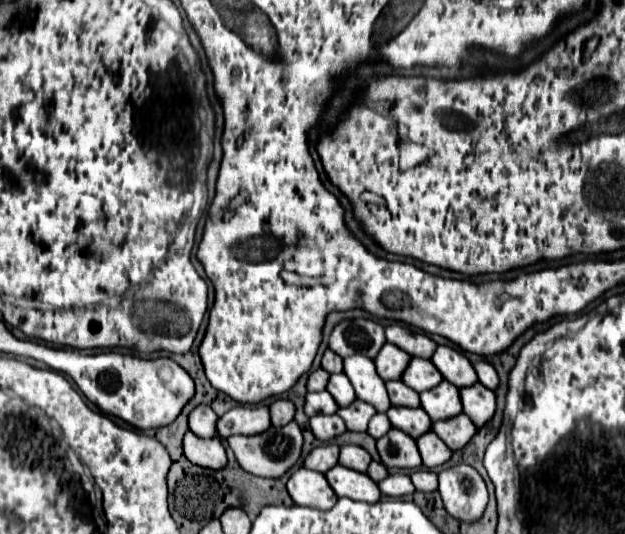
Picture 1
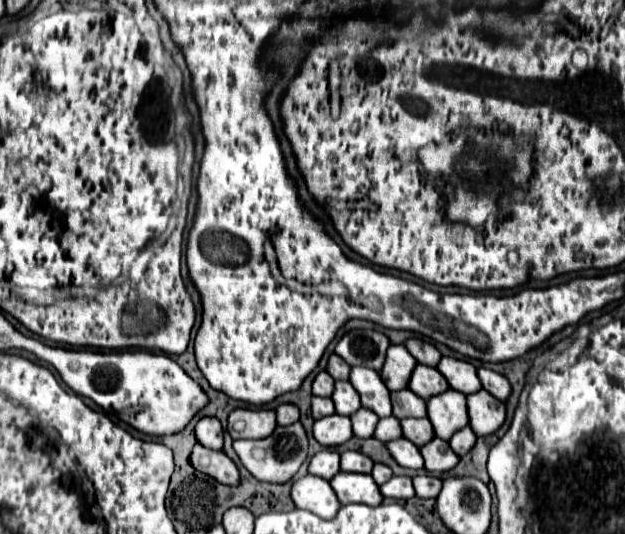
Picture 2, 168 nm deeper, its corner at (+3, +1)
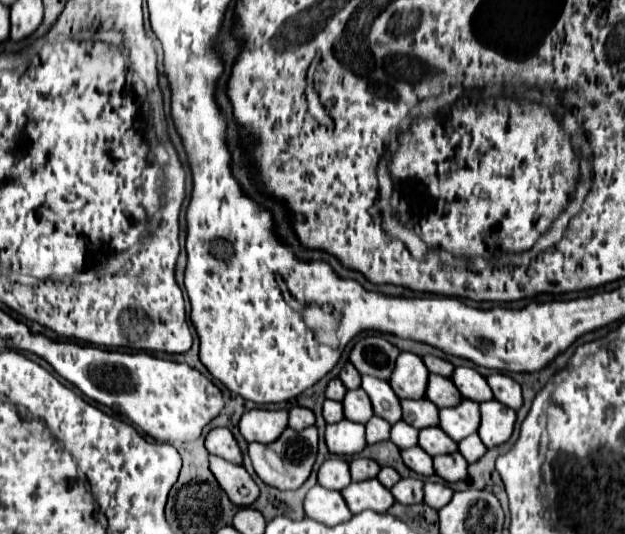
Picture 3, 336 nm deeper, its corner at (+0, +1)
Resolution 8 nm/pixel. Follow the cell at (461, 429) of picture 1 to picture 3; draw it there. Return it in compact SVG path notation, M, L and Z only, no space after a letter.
M473 433L473 435L465 437L463 441L459 441L459 443L457 443L457 447L459 447L459 453L461 453L469 463L477 461L477 459L487 451L487 449L485 449L485 445L481 443L481 439L479 439L479 435L477 435L477 433Z

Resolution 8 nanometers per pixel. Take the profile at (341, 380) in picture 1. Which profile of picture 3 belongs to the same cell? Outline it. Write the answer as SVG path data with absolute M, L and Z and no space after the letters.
M363 389L347 391L347 395L341 403L345 409L345 419L351 419L355 423L367 423L373 415L373 407L371 407L369 397L365 395Z

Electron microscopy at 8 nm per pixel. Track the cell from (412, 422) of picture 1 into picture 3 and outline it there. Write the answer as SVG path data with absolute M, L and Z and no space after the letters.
M425 427L419 431L419 445L433 457L439 453L457 451L457 443L449 439L439 427Z

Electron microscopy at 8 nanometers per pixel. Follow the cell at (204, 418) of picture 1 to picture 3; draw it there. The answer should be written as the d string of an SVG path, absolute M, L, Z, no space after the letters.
M215 427L207 433L205 437L205 447L211 455L217 455L217 457L223 457L231 463L241 463L241 451L237 447L237 441L235 437L231 435L229 429L225 427Z

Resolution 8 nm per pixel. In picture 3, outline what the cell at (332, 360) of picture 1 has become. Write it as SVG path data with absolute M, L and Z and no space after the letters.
M349 361L343 363L343 367L339 371L339 379L343 381L343 385L347 389L357 389L361 385L361 375L359 375L359 371Z

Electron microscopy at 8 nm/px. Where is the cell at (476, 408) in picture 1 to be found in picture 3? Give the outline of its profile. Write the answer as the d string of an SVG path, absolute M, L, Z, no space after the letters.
M483 401L481 403L481 425L479 437L485 447L495 447L505 443L515 427L515 411L501 405L499 401Z

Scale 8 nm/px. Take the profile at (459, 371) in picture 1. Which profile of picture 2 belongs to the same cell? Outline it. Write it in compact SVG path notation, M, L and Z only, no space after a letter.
M442 357L438 371L448 379L452 389L456 389L464 395L470 395L470 393L482 389L482 383L476 375L476 367L468 361L454 359L454 357Z

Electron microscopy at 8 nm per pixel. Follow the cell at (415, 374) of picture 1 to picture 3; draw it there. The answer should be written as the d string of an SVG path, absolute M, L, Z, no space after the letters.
M435 373L429 375L429 383L427 383L425 397L429 401L433 401L439 409L441 407L453 407L453 405L461 403L461 399L463 399L451 379L441 377L441 375L435 375Z

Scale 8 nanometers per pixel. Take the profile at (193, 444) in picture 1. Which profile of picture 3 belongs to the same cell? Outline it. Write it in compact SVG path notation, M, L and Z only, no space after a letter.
M209 455L209 469L235 505L245 507L259 497L259 487L241 465L235 465L217 455Z

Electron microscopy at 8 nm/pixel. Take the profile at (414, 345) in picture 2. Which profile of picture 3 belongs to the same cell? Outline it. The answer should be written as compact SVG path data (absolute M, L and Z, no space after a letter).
M425 355L423 357L423 363L427 365L427 369L431 373L437 373L437 375L443 375L443 377L451 377L453 373L453 365L445 359L439 359L439 357L433 357L433 355Z

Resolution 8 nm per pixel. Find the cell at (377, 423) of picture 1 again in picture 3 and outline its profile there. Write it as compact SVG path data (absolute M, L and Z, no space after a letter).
M397 421L395 425L391 425L391 441L399 449L413 447L413 445L417 445L417 429L407 425L405 421Z

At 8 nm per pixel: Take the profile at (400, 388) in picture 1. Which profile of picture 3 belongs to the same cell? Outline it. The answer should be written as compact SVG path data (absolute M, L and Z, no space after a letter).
M423 397L423 399L401 399L401 407L403 407L403 421L413 425L415 429L437 425L439 409L427 397Z

